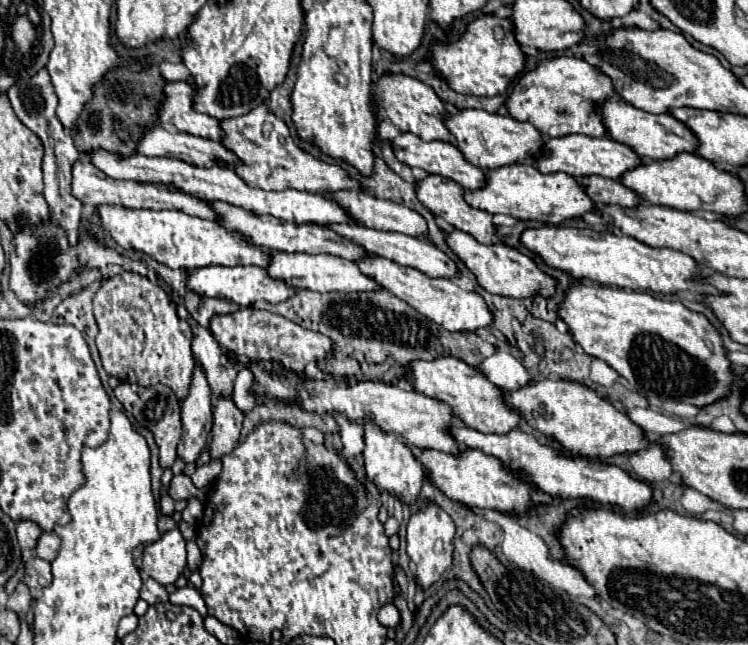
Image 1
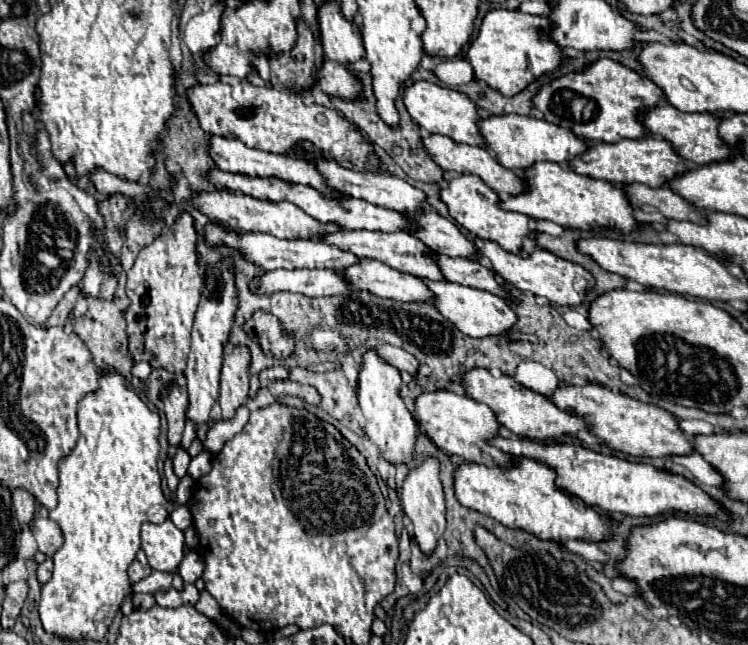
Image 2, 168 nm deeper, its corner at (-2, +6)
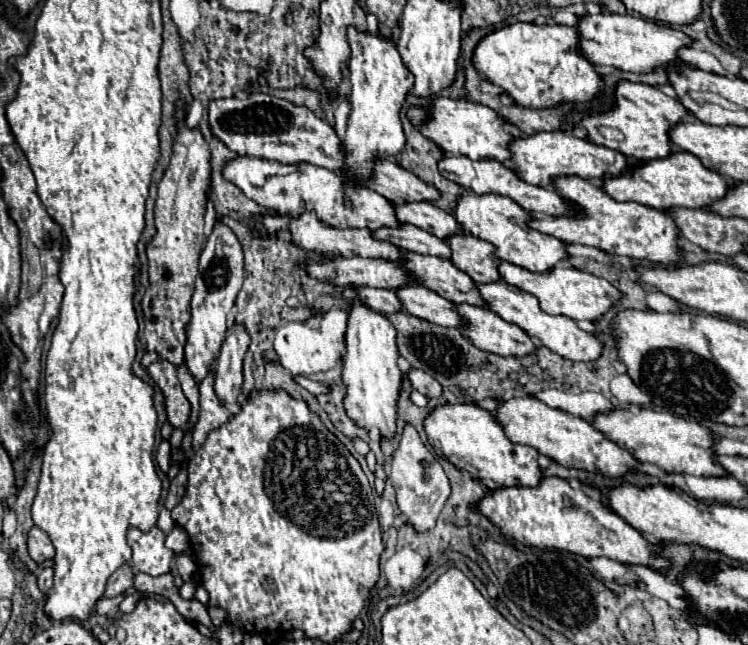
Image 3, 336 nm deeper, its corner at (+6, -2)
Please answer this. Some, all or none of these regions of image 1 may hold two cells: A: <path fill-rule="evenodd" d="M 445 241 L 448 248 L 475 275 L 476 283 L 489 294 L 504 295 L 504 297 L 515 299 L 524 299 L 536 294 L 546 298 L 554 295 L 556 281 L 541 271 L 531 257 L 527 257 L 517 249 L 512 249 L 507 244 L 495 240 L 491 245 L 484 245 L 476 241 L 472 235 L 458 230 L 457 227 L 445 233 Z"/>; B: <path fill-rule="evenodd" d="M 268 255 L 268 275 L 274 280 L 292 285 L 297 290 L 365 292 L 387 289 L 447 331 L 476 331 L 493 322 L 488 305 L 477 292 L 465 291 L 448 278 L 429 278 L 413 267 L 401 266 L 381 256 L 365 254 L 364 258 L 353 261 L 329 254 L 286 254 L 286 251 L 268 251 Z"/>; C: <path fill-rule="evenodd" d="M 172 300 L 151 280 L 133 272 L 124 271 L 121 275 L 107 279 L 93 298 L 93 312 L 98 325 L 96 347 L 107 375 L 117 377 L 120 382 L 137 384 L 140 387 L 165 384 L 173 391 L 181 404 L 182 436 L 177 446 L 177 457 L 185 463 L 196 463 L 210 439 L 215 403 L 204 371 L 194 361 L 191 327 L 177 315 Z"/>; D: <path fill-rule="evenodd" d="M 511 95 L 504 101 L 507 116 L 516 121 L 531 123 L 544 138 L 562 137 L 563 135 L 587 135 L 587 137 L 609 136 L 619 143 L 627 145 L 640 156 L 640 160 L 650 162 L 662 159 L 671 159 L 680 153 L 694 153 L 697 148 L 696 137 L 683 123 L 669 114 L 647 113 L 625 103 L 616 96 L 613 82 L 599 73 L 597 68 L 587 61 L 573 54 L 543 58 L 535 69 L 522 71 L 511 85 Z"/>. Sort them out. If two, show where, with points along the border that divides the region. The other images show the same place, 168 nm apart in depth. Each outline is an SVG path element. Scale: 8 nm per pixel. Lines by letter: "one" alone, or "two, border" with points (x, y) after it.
A: one
B: two, border (354, 261), (367, 274), (380, 287)
C: two, border (197, 365), (193, 368), (188, 393), (180, 402)
D: two, border (615, 96), (609, 96), (600, 105), (600, 119), (606, 135)

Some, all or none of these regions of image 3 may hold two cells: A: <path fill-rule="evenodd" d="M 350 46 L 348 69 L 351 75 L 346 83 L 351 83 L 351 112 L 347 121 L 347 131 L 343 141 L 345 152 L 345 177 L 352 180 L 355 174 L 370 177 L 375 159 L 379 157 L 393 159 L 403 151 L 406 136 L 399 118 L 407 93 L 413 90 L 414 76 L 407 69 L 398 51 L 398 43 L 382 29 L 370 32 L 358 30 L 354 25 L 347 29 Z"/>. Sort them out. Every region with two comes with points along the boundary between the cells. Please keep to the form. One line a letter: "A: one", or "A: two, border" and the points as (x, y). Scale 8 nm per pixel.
A: one

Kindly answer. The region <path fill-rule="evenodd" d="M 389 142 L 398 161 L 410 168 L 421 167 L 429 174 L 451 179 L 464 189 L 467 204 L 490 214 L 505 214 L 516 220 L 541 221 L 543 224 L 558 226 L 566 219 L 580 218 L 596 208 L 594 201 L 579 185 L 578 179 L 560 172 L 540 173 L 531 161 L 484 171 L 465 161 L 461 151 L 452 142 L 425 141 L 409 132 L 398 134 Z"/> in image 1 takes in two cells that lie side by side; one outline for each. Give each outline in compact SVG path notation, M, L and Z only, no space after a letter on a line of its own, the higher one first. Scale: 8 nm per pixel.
M409 132L398 134L389 142L397 160L410 168L421 167L429 174L441 175L441 177L451 179L451 181L467 191L479 189L485 184L485 171L465 161L461 151L452 142L425 141Z
M531 161L486 170L483 187L464 190L464 199L471 207L490 214L505 214L516 220L541 221L556 226L566 219L580 218L596 208L594 201L579 185L578 179L560 172L540 173Z

